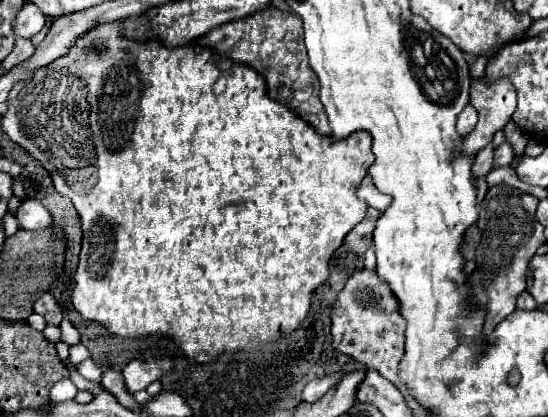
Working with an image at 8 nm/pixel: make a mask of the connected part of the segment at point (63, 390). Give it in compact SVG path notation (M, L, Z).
M61 379L59 383L55 383L49 391L51 401L71 401L77 395L77 387L71 383L71 379Z

